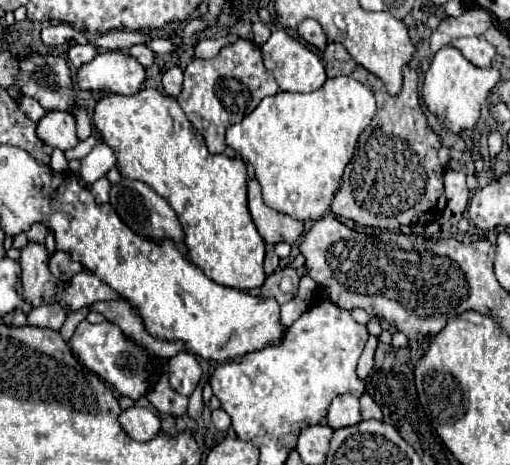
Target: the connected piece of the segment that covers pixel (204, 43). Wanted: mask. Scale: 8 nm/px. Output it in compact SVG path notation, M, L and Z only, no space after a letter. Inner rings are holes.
M228 34L222 38L208 38L208 40L198 40L194 46L194 54L198 58L214 58L226 44L234 44L238 40L236 34Z

